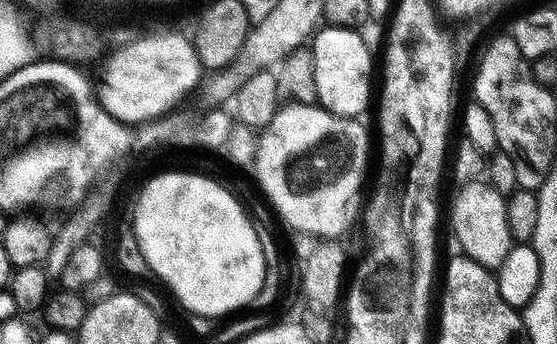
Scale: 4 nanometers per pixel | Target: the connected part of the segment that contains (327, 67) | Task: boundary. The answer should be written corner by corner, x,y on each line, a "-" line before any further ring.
326,25
312,39
318,103
334,115
343,115
346,119
358,119
372,107
370,78
373,75
375,78
376,63
374,67
374,55
358,33
353,27

